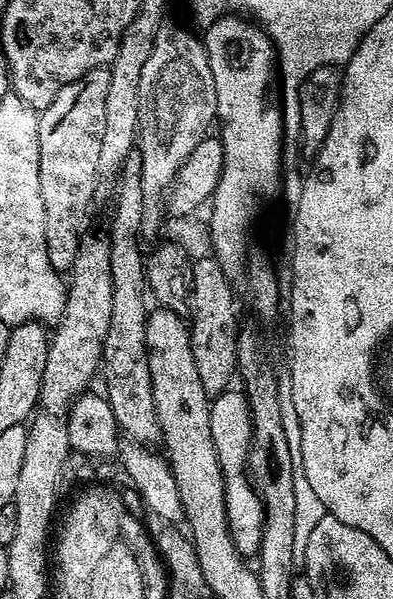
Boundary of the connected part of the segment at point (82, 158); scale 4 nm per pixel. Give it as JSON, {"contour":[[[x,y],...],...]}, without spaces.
{"contour":[[[108,67],[96,68],[63,86],[63,90],[55,94],[55,102],[39,114],[39,186],[43,186],[47,258],[51,258],[53,269],[62,274],[72,269],[83,234],[90,231],[89,211],[97,196],[99,150],[103,147],[110,86]]]}

